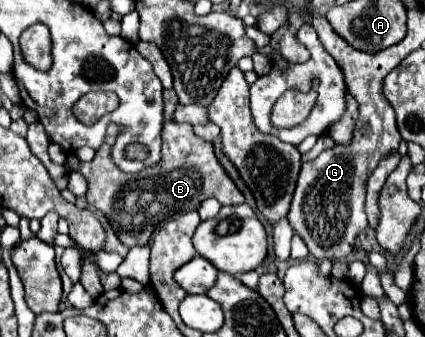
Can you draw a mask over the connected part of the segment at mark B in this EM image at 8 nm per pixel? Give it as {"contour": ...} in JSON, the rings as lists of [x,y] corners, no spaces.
{"contour":[[[165,90],[165,124],[163,124],[163,158],[159,164],[145,168],[139,174],[123,174],[113,166],[109,156],[109,144],[105,144],[91,162],[81,162],[77,172],[87,180],[87,200],[89,206],[105,212],[115,234],[129,248],[143,246],[149,242],[153,230],[163,222],[197,210],[203,200],[217,198],[221,204],[243,204],[245,196],[229,178],[229,174],[219,164],[213,144],[195,136],[189,124],[173,122],[173,110],[177,106],[175,90]]]}

